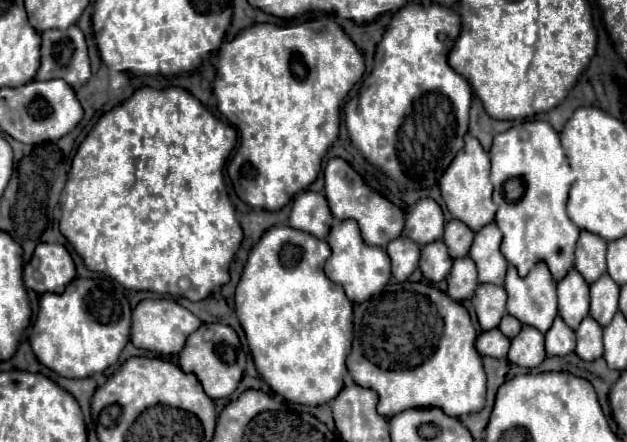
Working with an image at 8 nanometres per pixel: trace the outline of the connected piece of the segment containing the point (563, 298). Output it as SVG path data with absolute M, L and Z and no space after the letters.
M572 269L562 281L558 281L558 315L564 319L564 323L570 329L576 329L584 317L588 317L590 311L590 287Z

